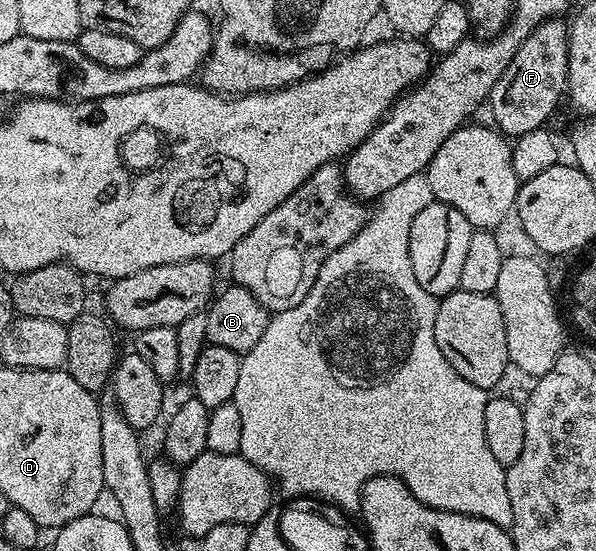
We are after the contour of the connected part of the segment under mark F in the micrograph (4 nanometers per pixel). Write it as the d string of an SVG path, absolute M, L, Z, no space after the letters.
M553 18L537 24L517 43L514 58L510 66L506 66L502 78L498 78L490 97L495 127L505 137L515 138L545 127L555 114L560 99L565 99L568 90L568 42L569 25L563 19Z

